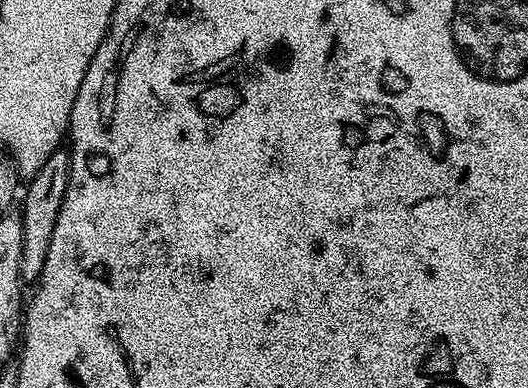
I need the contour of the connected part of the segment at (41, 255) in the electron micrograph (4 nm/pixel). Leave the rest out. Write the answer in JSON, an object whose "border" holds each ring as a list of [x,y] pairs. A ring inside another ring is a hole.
{"border":[[[58,149],[44,160],[44,168],[40,168],[34,177],[29,179],[27,188],[20,198],[20,213],[24,224],[24,246],[20,252],[20,276],[23,283],[37,283],[42,275],[44,260],[48,260],[48,244],[52,244],[52,228],[56,228],[56,216],[60,214],[60,204],[64,200],[64,192],[68,186],[70,175],[70,156],[65,149]]]}

